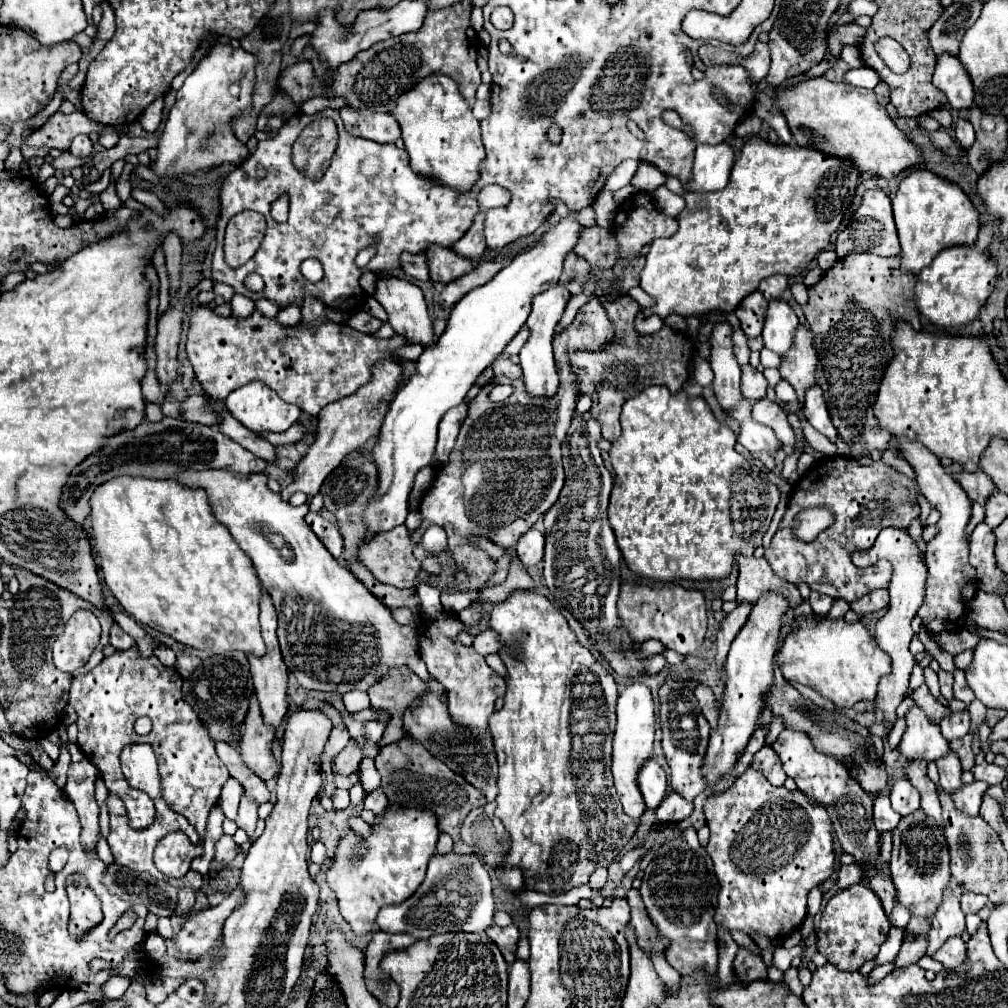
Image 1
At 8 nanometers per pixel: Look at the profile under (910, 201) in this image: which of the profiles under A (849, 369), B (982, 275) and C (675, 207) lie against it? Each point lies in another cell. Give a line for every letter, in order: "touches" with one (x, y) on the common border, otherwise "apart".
A: touches (904, 272)
B: touches (944, 250)
C: apart

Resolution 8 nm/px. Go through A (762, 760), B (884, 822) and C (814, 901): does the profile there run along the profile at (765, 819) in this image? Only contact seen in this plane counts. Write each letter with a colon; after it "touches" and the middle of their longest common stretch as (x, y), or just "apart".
A: touches (765, 777)
B: apart
C: touches (807, 896)

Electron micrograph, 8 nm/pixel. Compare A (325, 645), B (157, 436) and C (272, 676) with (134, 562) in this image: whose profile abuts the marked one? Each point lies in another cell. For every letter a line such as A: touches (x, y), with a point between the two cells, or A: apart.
A: touches (225, 527)
B: touches (122, 475)
C: touches (260, 628)

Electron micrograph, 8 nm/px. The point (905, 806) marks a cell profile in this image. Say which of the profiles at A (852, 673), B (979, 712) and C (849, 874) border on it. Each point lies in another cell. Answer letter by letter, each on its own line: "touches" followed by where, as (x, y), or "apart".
A: apart
B: apart
C: apart

